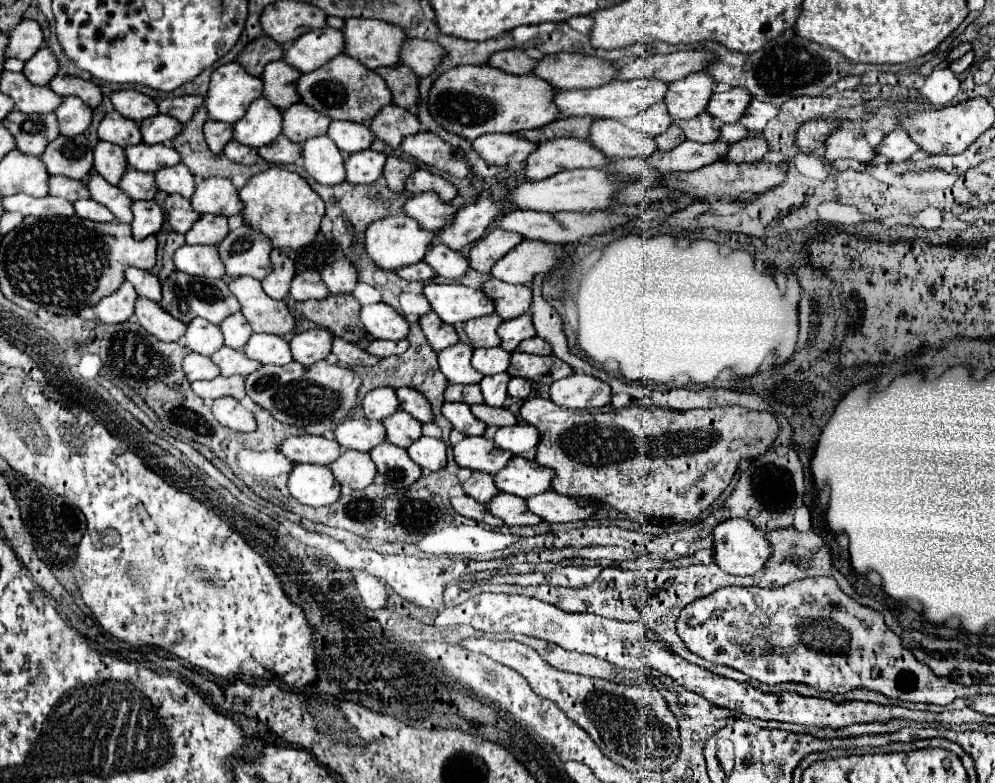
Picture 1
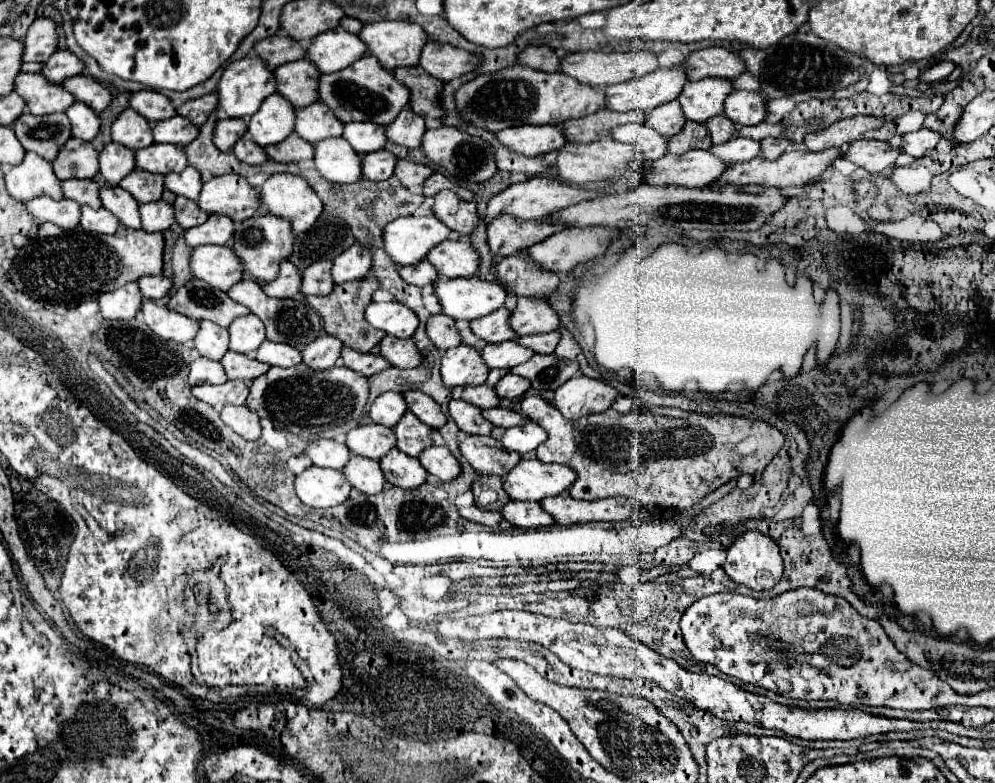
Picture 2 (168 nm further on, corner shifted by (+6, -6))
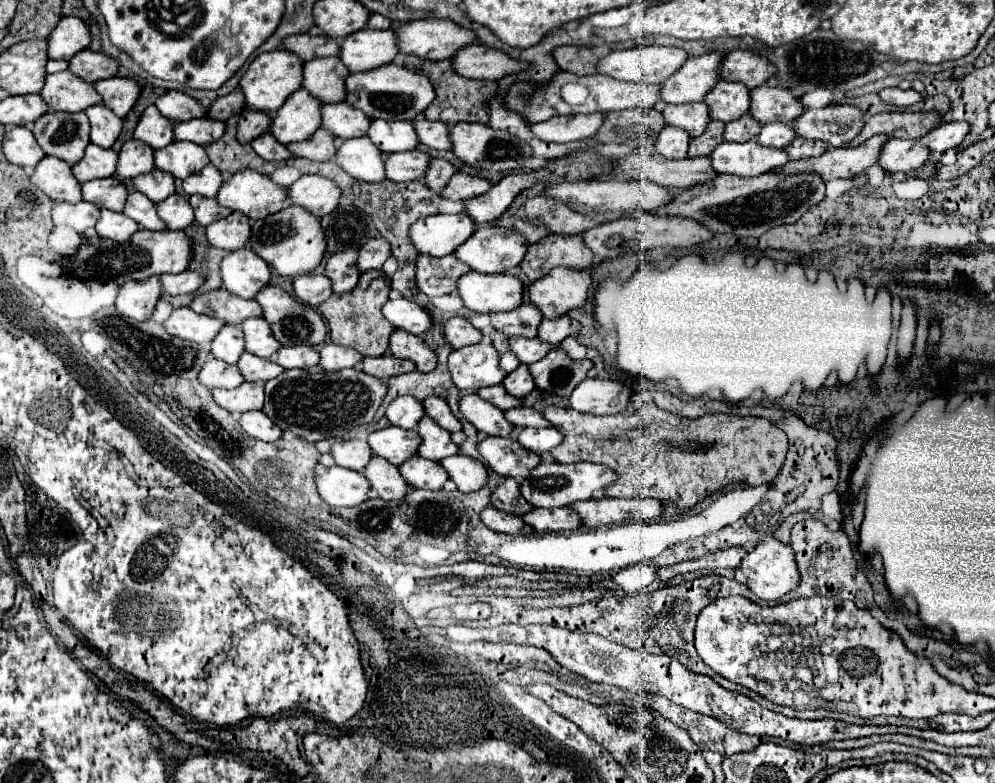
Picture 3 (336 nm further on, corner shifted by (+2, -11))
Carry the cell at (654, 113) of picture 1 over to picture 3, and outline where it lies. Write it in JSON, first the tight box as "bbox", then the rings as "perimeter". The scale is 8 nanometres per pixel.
{"bbox":[664,103,710,137],"perimeter":[[[682,103],[682,105],[666,105],[664,123],[684,129],[690,137],[698,137],[704,133],[706,125],[710,123],[708,107],[704,103]]]}

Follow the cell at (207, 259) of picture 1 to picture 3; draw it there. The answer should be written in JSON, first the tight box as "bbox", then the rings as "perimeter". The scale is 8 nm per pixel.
{"bbox":[220,249,270,299],"perimeter":[[[238,249],[226,253],[220,261],[222,287],[242,299],[254,299],[254,295],[270,283],[270,267],[250,249]]]}

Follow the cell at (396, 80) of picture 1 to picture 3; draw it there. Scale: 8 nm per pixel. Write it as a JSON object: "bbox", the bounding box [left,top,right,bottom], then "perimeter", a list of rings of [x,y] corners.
{"bbox":[402,55,496,123],"perimeter":[[[406,55],[402,59],[402,65],[406,69],[426,75],[430,79],[430,83],[434,85],[434,91],[436,91],[434,105],[438,105],[440,121],[444,121],[444,111],[454,111],[454,123],[486,123],[488,121],[488,115],[484,111],[484,101],[496,93],[496,83],[474,81],[474,79],[454,75],[450,61],[426,61],[426,59],[418,59],[414,55]]]}

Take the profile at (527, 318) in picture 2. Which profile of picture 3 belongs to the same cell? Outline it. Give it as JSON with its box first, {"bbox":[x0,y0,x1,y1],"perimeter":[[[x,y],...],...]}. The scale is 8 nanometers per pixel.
{"bbox":[528,267,590,319],"perimeter":[[[558,267],[550,275],[534,281],[528,293],[532,305],[538,307],[544,319],[556,319],[558,315],[566,315],[570,309],[584,307],[590,285],[590,269],[570,271]]]}

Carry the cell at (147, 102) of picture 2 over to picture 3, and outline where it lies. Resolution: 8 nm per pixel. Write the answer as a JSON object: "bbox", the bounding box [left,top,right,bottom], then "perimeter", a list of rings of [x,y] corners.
{"bbox":[156,91,206,121],"perimeter":[[[168,91],[162,97],[156,99],[156,107],[166,119],[170,121],[190,121],[194,117],[204,117],[206,107],[202,107],[196,99],[180,93],[180,91]]]}

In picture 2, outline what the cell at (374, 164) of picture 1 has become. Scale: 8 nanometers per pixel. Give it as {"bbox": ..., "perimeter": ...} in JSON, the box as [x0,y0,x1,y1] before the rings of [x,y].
{"bbox":[362,150,398,180],"perimeter":[[[388,150],[370,152],[362,160],[364,178],[368,178],[368,180],[388,180],[394,174],[396,162],[398,162],[398,158]]]}

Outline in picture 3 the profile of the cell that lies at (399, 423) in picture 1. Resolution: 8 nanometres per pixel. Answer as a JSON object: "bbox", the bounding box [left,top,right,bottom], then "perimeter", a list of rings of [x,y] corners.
{"bbox":[418,417,458,461],"perimeter":[[[424,417],[418,423],[418,435],[420,435],[420,447],[418,455],[430,461],[440,461],[444,457],[456,455],[458,447],[450,441],[450,433],[444,431],[438,423],[434,423],[430,417]]]}

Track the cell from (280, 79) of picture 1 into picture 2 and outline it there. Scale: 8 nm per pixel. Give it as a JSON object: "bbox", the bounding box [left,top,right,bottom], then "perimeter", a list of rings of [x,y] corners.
{"bbox":[274,60,320,108],"perimeter":[[[294,60],[274,70],[278,80],[278,92],[286,96],[296,108],[318,102],[318,80],[320,72],[310,60]]]}

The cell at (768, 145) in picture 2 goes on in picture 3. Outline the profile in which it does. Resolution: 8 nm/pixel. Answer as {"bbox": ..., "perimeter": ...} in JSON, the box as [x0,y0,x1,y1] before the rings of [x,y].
{"bbox":[786,139,830,159],"perimeter":[[[794,139],[794,143],[790,143],[790,147],[786,147],[786,153],[790,155],[790,159],[802,159],[802,157],[818,157],[822,155],[830,145],[824,141],[812,141],[812,139]]]}

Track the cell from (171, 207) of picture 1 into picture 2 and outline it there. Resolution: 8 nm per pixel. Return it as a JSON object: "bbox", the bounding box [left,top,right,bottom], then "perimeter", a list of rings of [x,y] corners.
{"bbox":[174,196,208,228],"perimeter":[[[178,196],[176,202],[174,202],[174,210],[176,210],[176,222],[182,226],[182,228],[192,228],[192,226],[198,226],[198,224],[204,224],[208,220],[208,212],[200,210],[198,204],[194,200],[188,200],[184,196]]]}

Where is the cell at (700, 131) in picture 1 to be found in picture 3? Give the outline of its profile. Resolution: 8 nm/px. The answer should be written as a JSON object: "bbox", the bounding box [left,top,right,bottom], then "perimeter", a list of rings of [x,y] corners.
{"bbox":[724,115,760,143],"perimeter":[[[744,115],[736,121],[726,123],[724,127],[724,141],[732,141],[732,143],[744,143],[754,139],[760,133],[760,123],[750,119],[750,115]]]}

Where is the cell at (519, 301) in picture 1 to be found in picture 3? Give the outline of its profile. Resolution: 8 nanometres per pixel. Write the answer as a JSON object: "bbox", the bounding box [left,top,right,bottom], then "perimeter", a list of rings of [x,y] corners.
{"bbox":[526,235,594,275],"perimeter":[[[548,235],[542,241],[534,243],[526,251],[528,261],[540,261],[540,269],[548,275],[556,267],[572,267],[572,269],[588,269],[594,263],[590,249],[586,249],[580,235],[560,237]]]}

